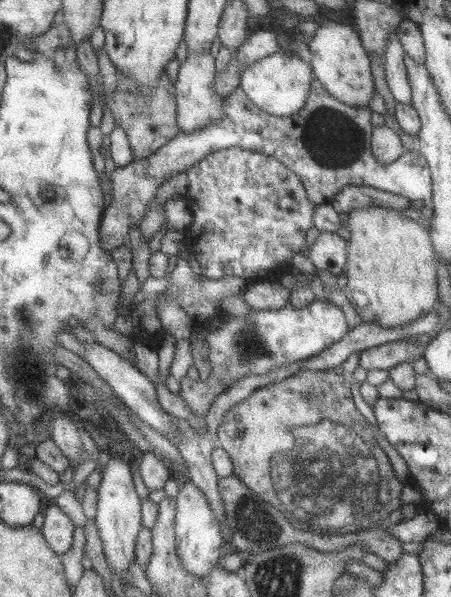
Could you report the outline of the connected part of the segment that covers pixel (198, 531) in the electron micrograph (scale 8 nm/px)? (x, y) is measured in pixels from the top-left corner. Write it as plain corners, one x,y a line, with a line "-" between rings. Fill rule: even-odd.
188,478
180,481
174,500
177,505
174,515
174,544
177,546
178,558
185,571
205,581
211,568
224,553
219,523
210,510
205,493
201,493

